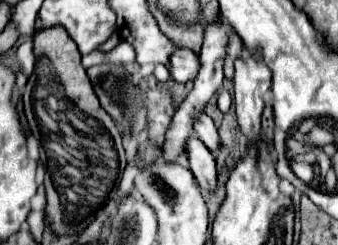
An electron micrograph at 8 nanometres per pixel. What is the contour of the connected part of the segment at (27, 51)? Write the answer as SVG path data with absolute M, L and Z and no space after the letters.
M21 44L17 48L17 62L25 76L31 76L35 69L35 56L33 56L33 44Z

